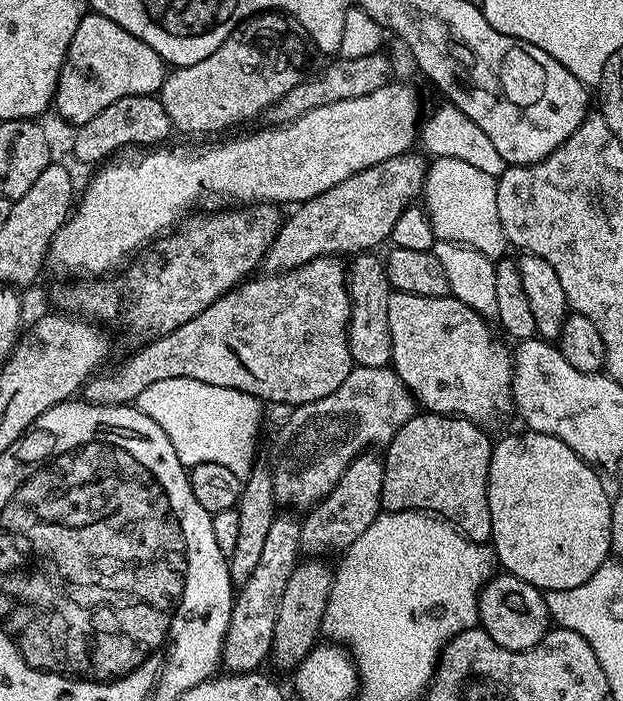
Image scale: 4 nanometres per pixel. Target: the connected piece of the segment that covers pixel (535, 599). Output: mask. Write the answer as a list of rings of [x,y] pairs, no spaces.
[[[507,574],[493,575],[480,591],[478,602],[479,627],[498,646],[506,650],[530,650],[550,631],[548,601],[545,593],[530,586],[530,582],[522,582],[522,578]]]

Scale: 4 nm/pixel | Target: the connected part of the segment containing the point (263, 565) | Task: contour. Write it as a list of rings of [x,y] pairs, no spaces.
[[[284,514],[277,515],[270,526],[262,554],[251,572],[250,578],[239,585],[232,601],[230,626],[224,635],[224,649],[220,655],[223,667],[229,673],[255,672],[263,660],[269,659],[274,638],[274,622],[278,618],[278,605],[282,603],[282,593],[286,591],[286,581],[296,569],[301,559],[300,550],[301,521],[291,520]]]

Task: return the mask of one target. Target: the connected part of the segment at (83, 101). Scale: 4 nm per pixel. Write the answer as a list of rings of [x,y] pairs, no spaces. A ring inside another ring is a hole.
[[[86,14],[78,22],[78,30],[74,30],[74,38],[70,38],[70,46],[66,50],[66,58],[62,62],[62,70],[58,74],[56,83],[56,98],[54,112],[64,120],[69,120],[72,126],[79,126],[90,122],[94,114],[106,110],[110,102],[118,102],[118,98],[127,96],[150,96],[159,93],[164,84],[166,65],[164,60],[142,42],[142,38],[134,38],[118,22],[110,22],[110,18]]]

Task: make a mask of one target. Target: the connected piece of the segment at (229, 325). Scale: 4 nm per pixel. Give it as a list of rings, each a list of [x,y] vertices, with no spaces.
[[[339,255],[319,256],[297,268],[285,268],[283,272],[260,274],[237,284],[232,291],[224,293],[210,306],[206,306],[206,310],[202,310],[202,314],[190,318],[190,322],[170,330],[165,336],[157,336],[147,341],[140,346],[144,348],[138,349],[129,360],[122,361],[113,372],[108,372],[105,376],[93,375],[82,389],[83,399],[87,400],[89,404],[131,405],[142,394],[142,390],[146,390],[146,386],[154,386],[154,382],[162,382],[162,378],[194,378],[198,382],[210,386],[222,386],[230,390],[245,392],[261,402],[269,400],[272,404],[288,404],[287,406],[318,402],[318,398],[326,398],[326,394],[334,394],[334,390],[338,390],[338,386],[342,386],[342,382],[346,382],[346,378],[352,373],[354,367],[352,355],[348,349],[348,322],[352,313],[352,299],[348,297],[346,264],[340,260],[343,259]]]

